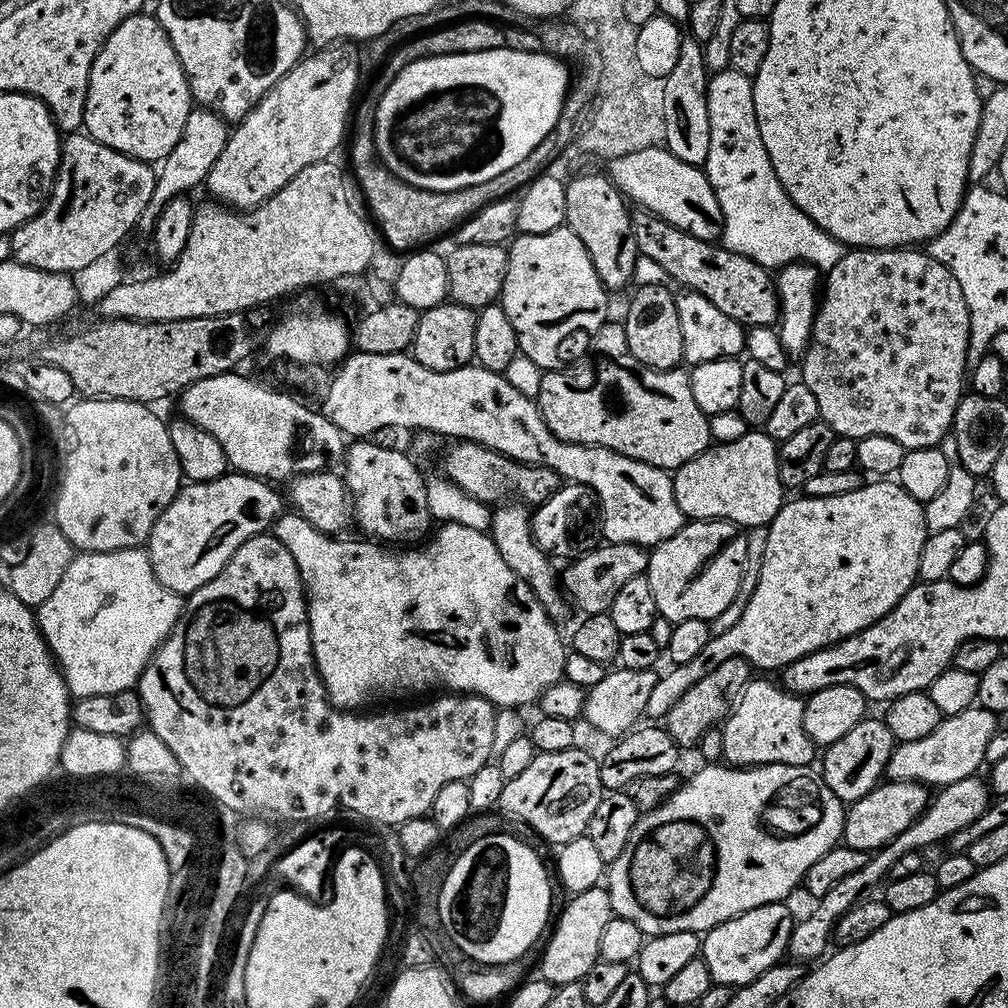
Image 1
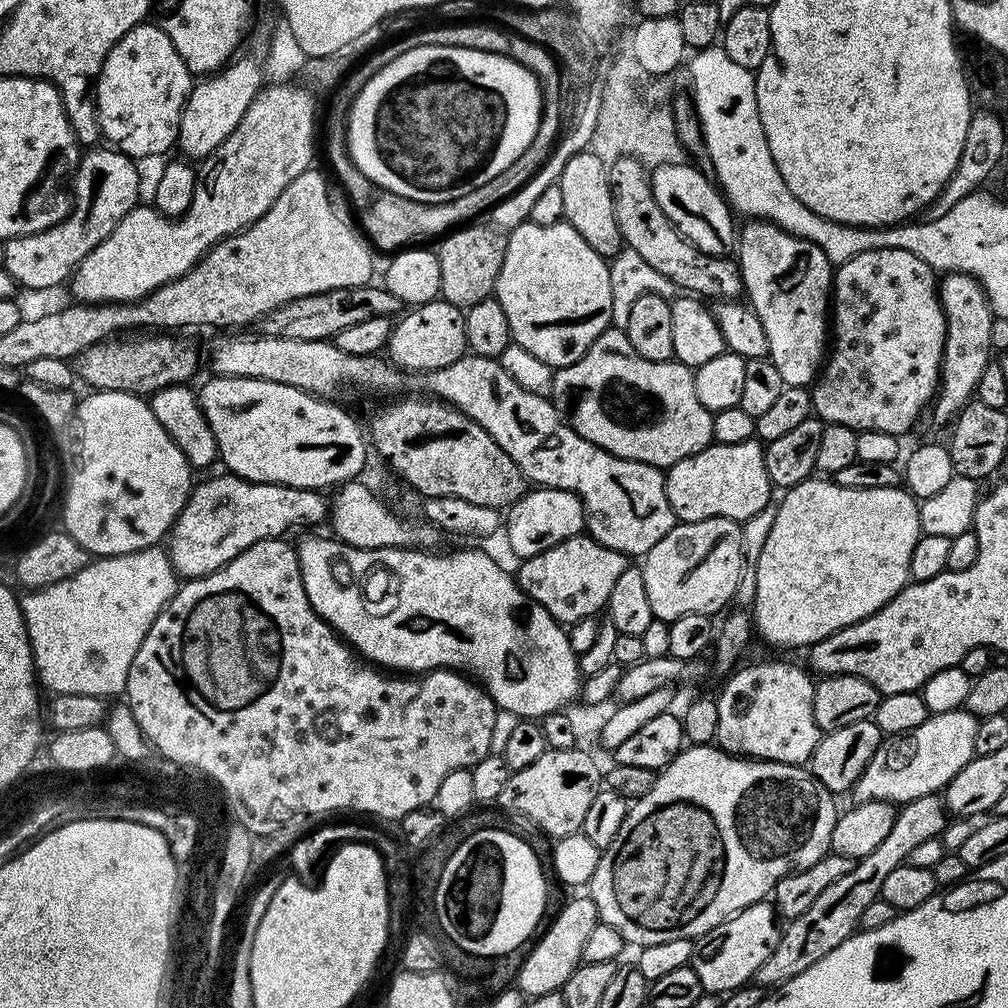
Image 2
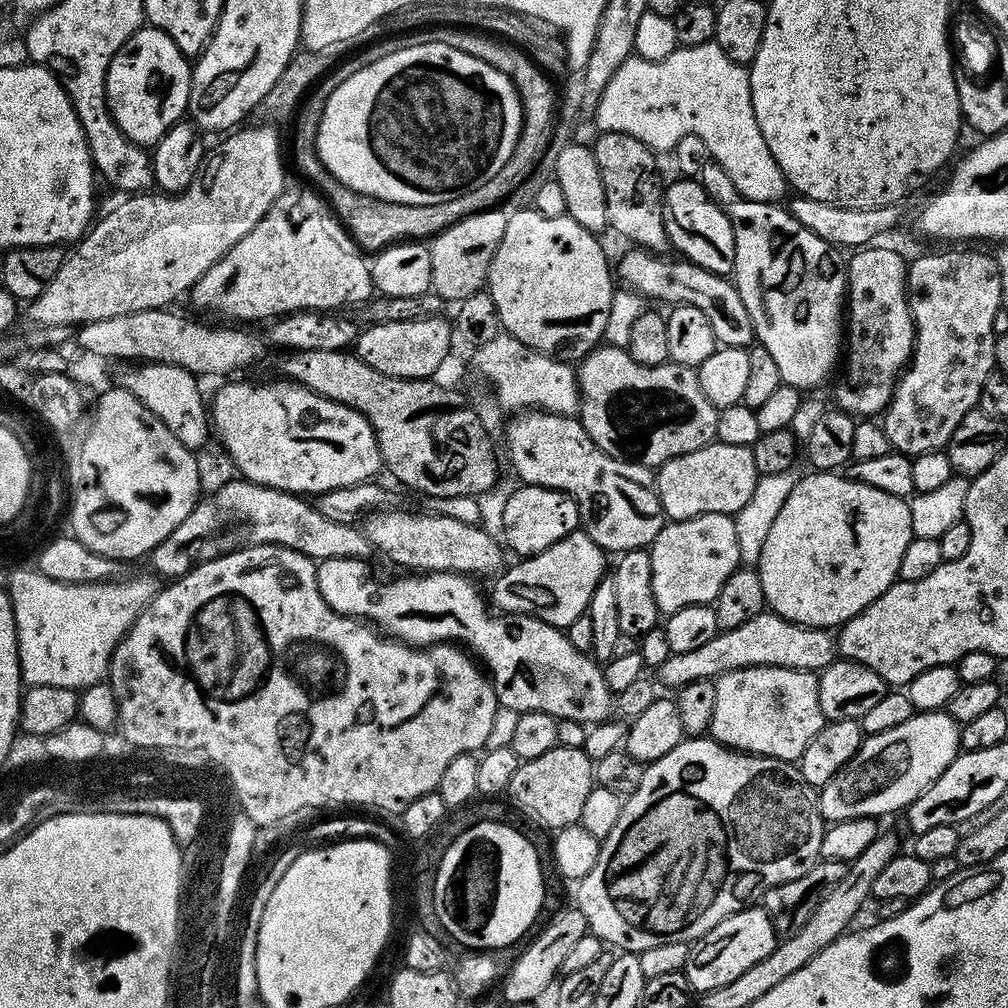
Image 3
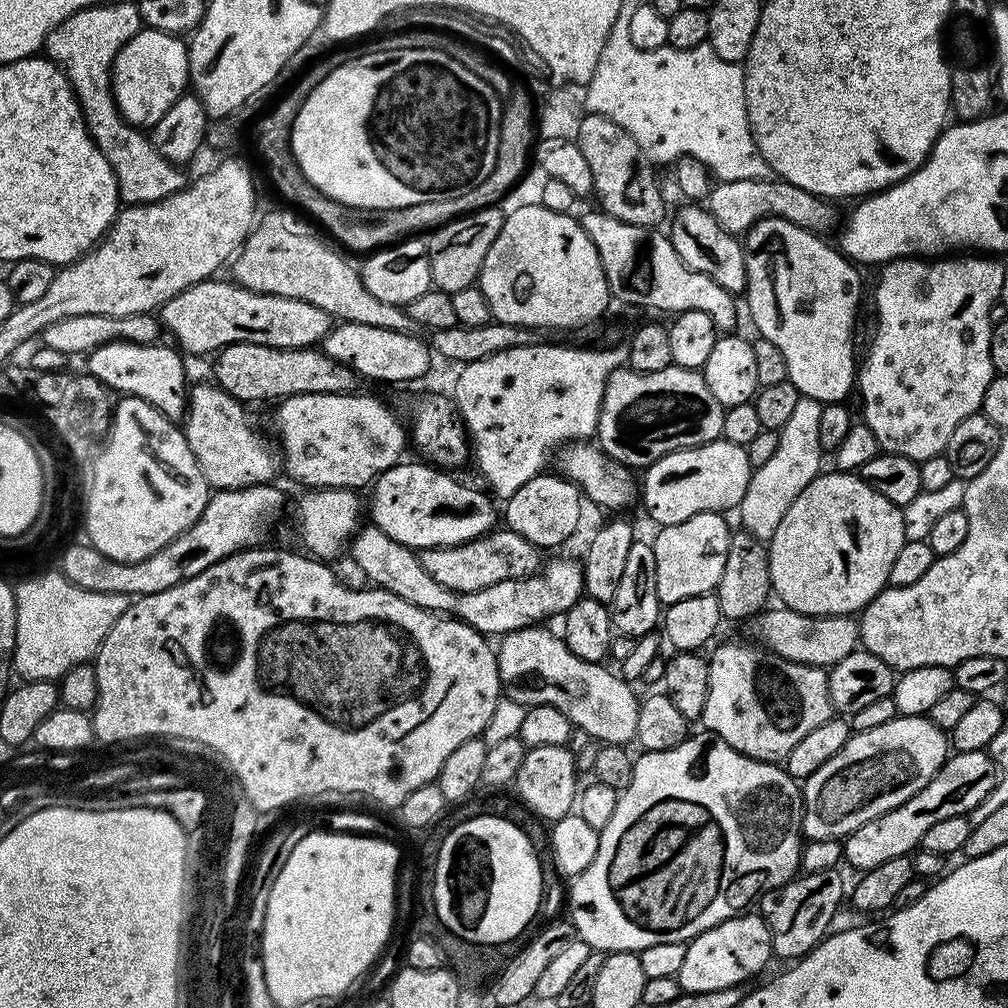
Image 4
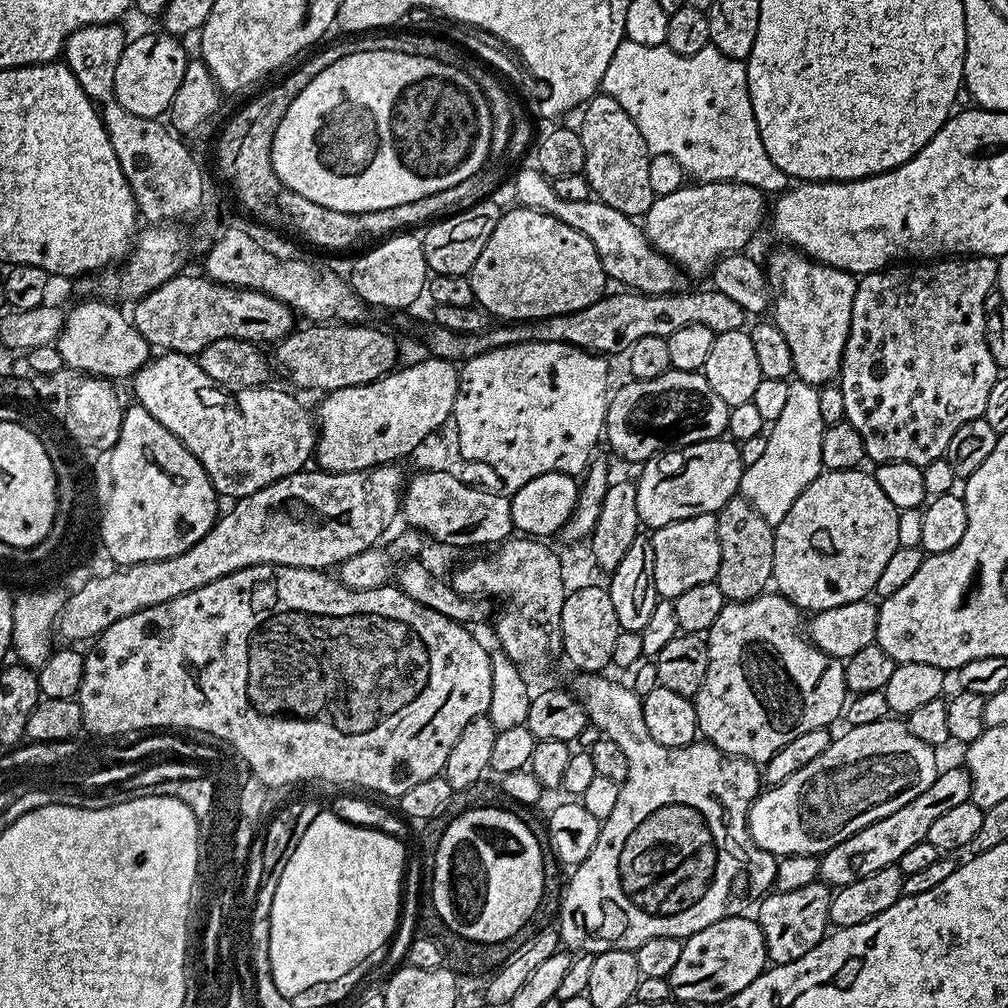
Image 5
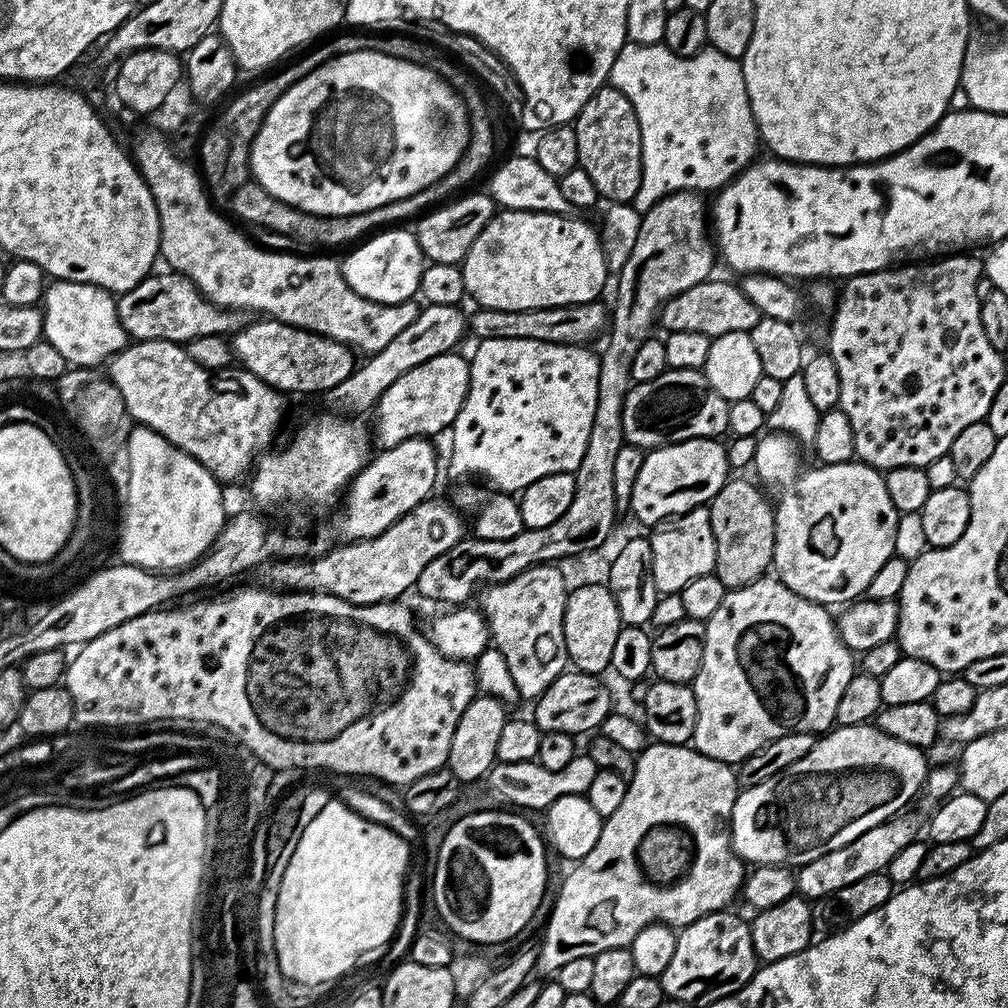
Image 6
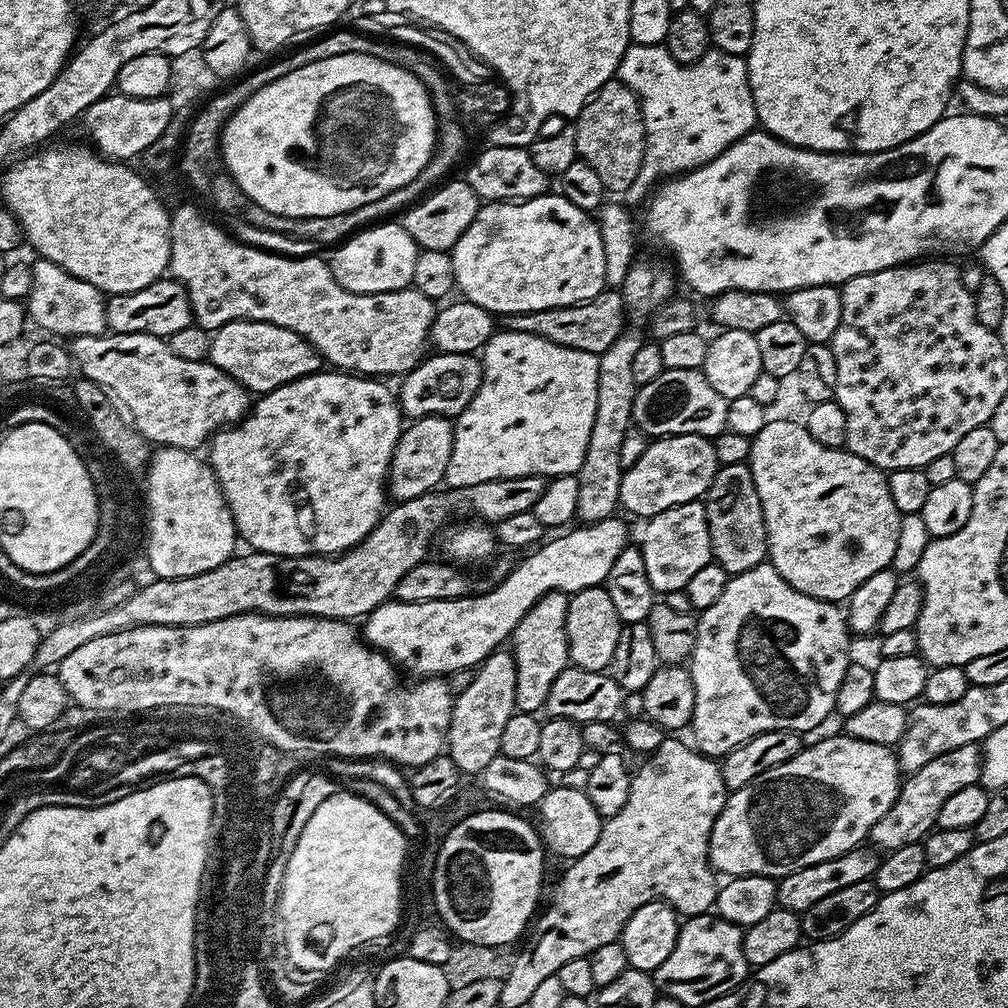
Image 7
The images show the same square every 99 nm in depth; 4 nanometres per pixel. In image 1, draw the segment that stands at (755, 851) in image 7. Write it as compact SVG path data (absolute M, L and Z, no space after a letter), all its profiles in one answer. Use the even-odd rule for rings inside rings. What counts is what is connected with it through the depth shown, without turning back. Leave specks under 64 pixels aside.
M979 706L967 708L953 716L943 717L940 724L934 730L930 730L930 734L926 734L926 738L918 738L914 742L906 742L905 744L897 743L893 747L888 759L887 779L914 780L925 786L933 786L932 784L943 786L958 782L967 776L977 775L981 771L980 766L982 767L985 763L986 744L990 742L991 736L998 731L996 720L998 720L997 713Z

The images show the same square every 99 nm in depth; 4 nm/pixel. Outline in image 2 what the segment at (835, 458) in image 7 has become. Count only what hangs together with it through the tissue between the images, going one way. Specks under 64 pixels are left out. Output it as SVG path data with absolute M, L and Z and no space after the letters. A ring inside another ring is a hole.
M809 478L798 486L787 489L783 493L784 501L775 505L774 526L770 526L770 534L762 546L762 554L758 554L756 563L756 597L750 605L750 615L757 637L761 636L768 644L776 648L811 649L822 638L830 638L838 630L846 626L854 626L854 622L862 622L870 614L877 612L886 602L890 602L910 583L910 554L914 554L914 546L921 538L918 514L920 505L916 497L903 487L879 488L878 490L854 490L846 486L838 486L831 478Z

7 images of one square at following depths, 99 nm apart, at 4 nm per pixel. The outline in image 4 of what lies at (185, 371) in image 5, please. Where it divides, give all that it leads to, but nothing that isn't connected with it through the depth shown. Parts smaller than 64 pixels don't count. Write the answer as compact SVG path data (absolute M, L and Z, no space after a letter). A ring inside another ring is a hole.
M215 383L200 384L188 394L188 410L182 421L182 431L209 489L245 488L255 484L270 484L277 478L278 456L256 433L243 403L226 394Z

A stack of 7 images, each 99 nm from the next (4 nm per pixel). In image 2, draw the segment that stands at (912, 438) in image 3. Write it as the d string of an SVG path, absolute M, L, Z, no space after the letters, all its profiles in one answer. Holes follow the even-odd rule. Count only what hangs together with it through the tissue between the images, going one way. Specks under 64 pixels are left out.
M965 272L947 273L939 281L938 291L940 305L944 307L944 317L948 325L944 339L944 357L940 367L940 386L936 389L930 405L930 416L932 412L938 423L947 425L955 421L960 411L973 399L979 378L993 355L990 330L994 313L991 304L988 303L984 287Z

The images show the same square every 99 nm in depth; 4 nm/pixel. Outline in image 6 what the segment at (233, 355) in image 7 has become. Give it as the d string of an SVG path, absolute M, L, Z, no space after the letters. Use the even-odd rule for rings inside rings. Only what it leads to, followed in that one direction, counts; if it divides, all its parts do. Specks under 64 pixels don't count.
M271 318L253 320L256 320L253 324L252 321L245 323L244 327L231 337L230 347L239 367L254 374L281 394L331 393L342 382L346 382L346 378L350 378L353 368L358 363L349 345L326 338L321 332L311 332Z

